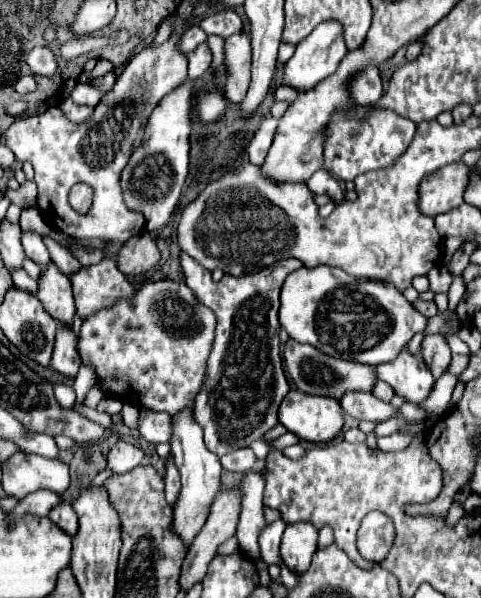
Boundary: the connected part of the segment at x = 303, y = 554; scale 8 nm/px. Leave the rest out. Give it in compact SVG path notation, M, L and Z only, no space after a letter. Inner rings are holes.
M290 524L284 530L280 544L280 560L282 564L294 572L304 574L310 566L310 558L318 546L318 530L310 528L310 524Z

